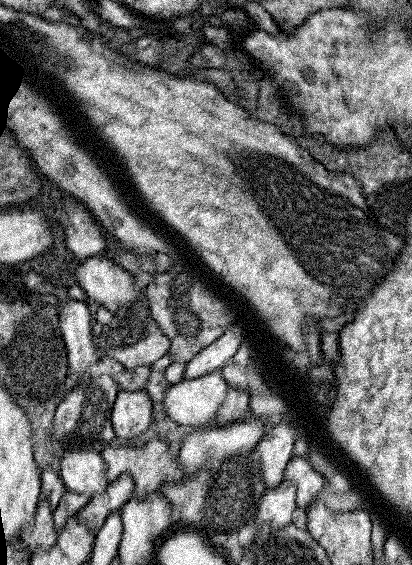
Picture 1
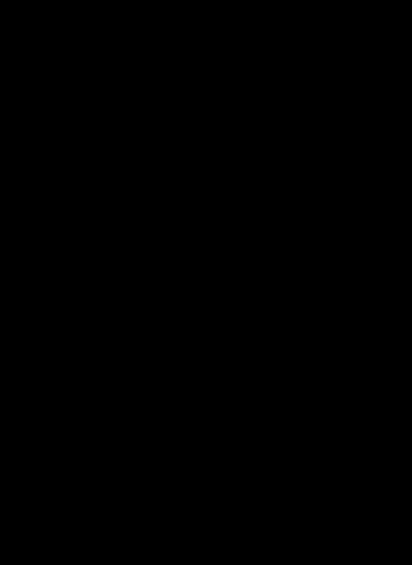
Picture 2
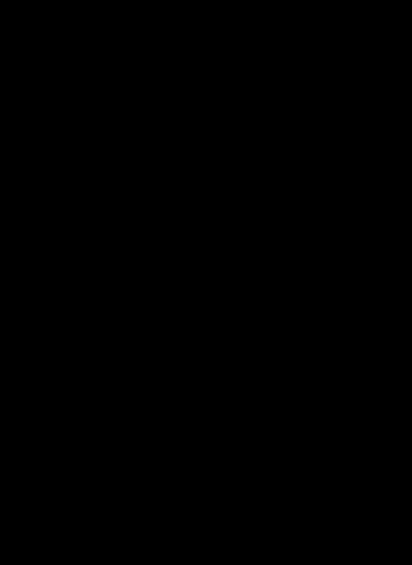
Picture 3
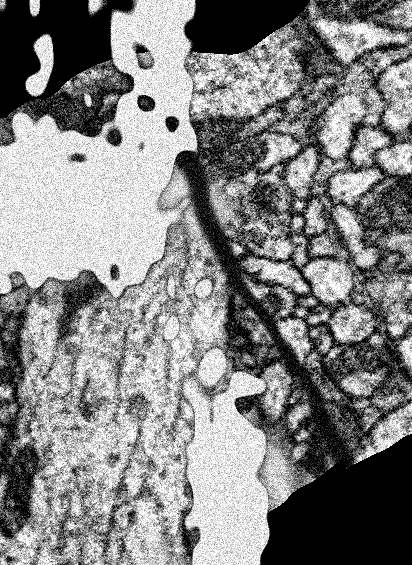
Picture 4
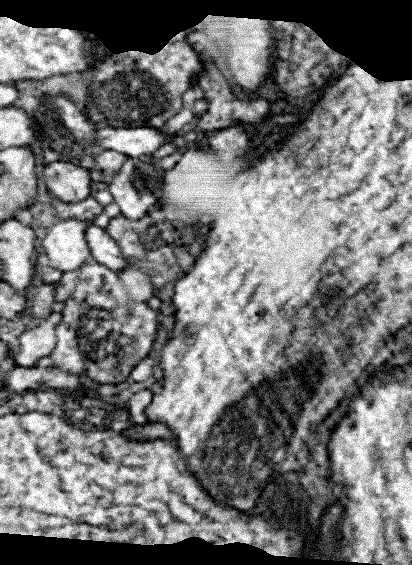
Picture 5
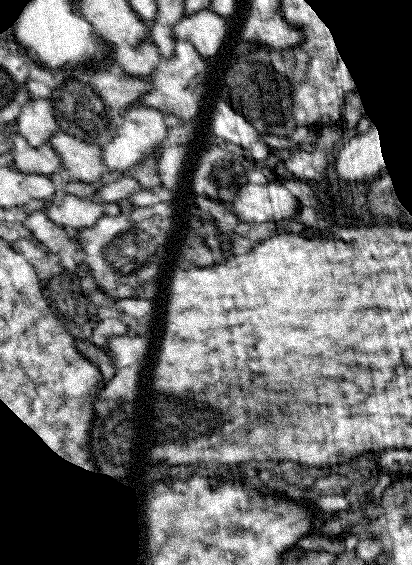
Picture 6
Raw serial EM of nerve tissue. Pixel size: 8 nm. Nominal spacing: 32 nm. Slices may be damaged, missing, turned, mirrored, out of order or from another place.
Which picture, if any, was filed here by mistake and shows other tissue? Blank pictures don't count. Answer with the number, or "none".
none

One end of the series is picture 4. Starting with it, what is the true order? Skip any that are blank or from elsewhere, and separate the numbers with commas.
4, 1, 6, 5

